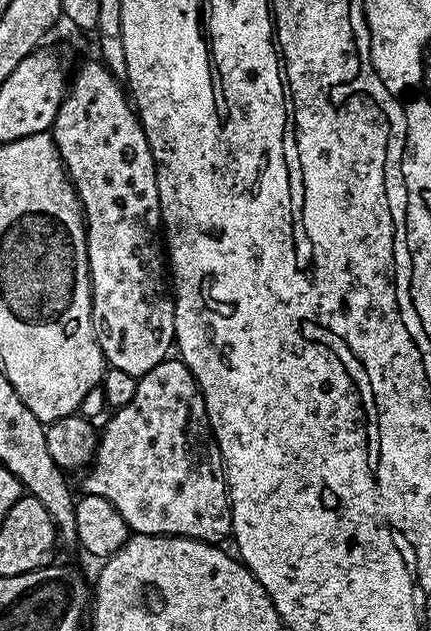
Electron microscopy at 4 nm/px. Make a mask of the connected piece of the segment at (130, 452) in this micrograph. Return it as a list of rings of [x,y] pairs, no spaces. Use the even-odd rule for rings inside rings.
[[[168,357],[162,359],[153,369],[149,369],[149,373],[138,376],[138,381],[137,393],[133,393],[133,401],[129,401],[129,405],[118,408],[112,414],[115,416],[101,427],[99,447],[95,450],[95,458],[86,468],[87,476],[83,479],[82,490],[88,495],[105,497],[105,501],[109,501],[109,505],[113,505],[113,509],[121,513],[128,532],[136,535],[176,535],[186,539],[196,539],[202,543],[222,544],[224,542],[222,539],[231,535],[231,500],[227,498],[227,472],[219,447],[215,443],[215,435],[211,432],[211,422],[207,419],[207,406],[203,395],[199,392],[199,387],[195,384],[193,373],[183,364],[182,359]]]

